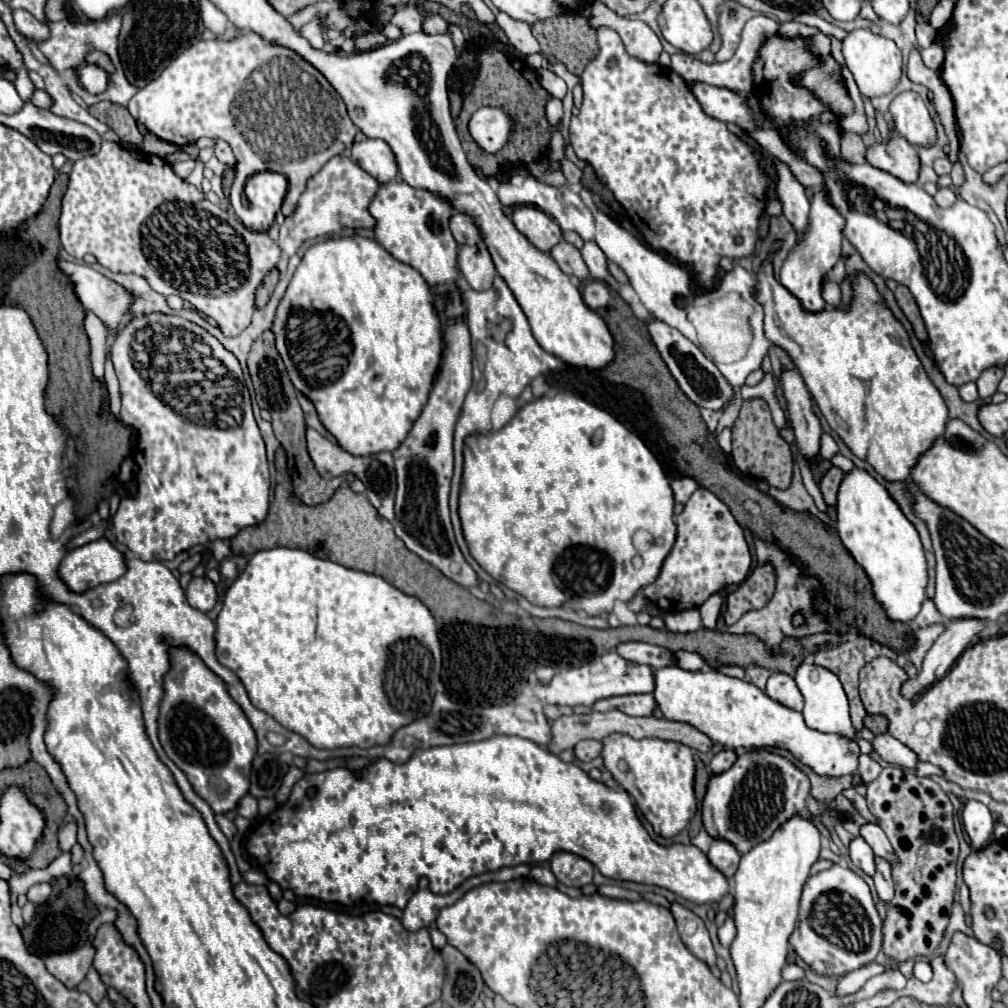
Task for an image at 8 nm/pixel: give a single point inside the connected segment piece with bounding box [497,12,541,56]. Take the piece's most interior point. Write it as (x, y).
(519, 33)

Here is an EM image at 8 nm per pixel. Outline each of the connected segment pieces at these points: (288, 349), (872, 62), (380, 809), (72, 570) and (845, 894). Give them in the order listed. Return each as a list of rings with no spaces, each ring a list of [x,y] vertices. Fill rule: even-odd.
[[[363,236],[329,238],[325,242],[311,246],[305,252],[305,256],[301,258],[301,264],[297,266],[297,270],[287,286],[283,300],[277,306],[275,320],[273,320],[273,334],[275,334],[277,350],[285,362],[285,368],[287,368],[287,374],[289,374],[293,386],[313,402],[321,424],[335,436],[339,446],[355,456],[393,452],[405,440],[405,434],[411,430],[413,420],[421,414],[421,410],[427,402],[427,396],[429,396],[429,390],[433,384],[433,376],[437,372],[439,358],[441,358],[441,322],[435,312],[433,296],[431,296],[431,290],[429,290],[425,278],[415,268],[395,260],[377,240],[363,238]]]
[[[859,28],[859,30],[847,32],[847,36],[843,38],[841,44],[843,44],[841,46],[843,60],[845,60],[847,68],[851,70],[863,96],[869,96],[869,98],[883,96],[895,88],[897,76],[891,70],[902,70],[902,56],[892,40],[873,34],[869,28]]]
[[[491,736],[491,738],[481,740],[481,742],[467,742],[467,744],[453,744],[453,746],[439,746],[439,748],[417,748],[405,764],[393,764],[385,758],[369,764],[363,770],[361,778],[355,776],[353,772],[349,772],[347,768],[335,768],[335,770],[327,770],[327,772],[319,772],[319,774],[305,774],[293,786],[289,802],[283,808],[277,808],[275,812],[271,812],[267,818],[263,818],[259,828],[251,834],[251,838],[247,842],[247,850],[265,868],[265,872],[269,874],[269,880],[277,882],[283,890],[289,888],[297,896],[307,896],[307,898],[317,898],[321,902],[337,902],[337,904],[347,904],[347,906],[357,902],[357,900],[365,900],[365,902],[377,902],[381,906],[393,904],[393,906],[403,910],[423,878],[427,880],[431,892],[449,894],[461,882],[465,882],[471,876],[477,876],[483,872],[493,872],[493,870],[505,868],[505,866],[539,864],[539,862],[549,860],[559,850],[573,852],[573,854],[587,858],[607,878],[631,880],[631,882],[641,882],[641,884],[655,884],[655,886],[661,886],[661,888],[675,892],[677,896],[681,896],[693,904],[715,904],[729,892],[729,878],[725,878],[725,874],[721,874],[709,862],[707,854],[703,854],[697,846],[673,844],[673,846],[665,848],[665,846],[659,846],[657,842],[653,842],[651,836],[647,834],[647,830],[643,828],[643,824],[637,820],[635,808],[633,808],[629,794],[625,790],[611,790],[605,784],[591,780],[587,776],[587,772],[583,772],[577,764],[567,764],[567,762],[559,760],[559,756],[541,748],[539,744],[525,740],[525,738],[519,738],[519,736]],[[309,786],[317,788],[315,798],[307,798],[305,792]]]
[[[99,538],[85,546],[73,548],[59,566],[59,576],[73,592],[85,592],[97,584],[113,582],[125,574],[123,552],[109,542]]]
[[[835,864],[833,868],[811,876],[803,886],[799,922],[789,942],[797,956],[815,972],[839,976],[873,962],[881,948],[883,920],[871,900],[869,886],[853,870]]]

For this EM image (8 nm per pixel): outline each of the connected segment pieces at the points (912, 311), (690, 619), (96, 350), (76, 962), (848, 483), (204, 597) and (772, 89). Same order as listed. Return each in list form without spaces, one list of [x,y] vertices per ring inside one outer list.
[[[897,286],[897,290],[895,290],[895,300],[897,300],[899,308],[903,310],[903,314],[907,316],[907,320],[911,322],[915,336],[917,336],[919,340],[927,342],[927,330],[925,330],[923,318],[921,318],[919,310],[917,310],[917,304],[915,304],[915,300],[913,300],[911,292],[909,292],[905,286]]]
[[[695,608],[675,612],[675,614],[663,614],[663,622],[671,632],[697,632],[703,626],[699,610]]]
[[[87,312],[87,318],[85,318],[85,330],[89,334],[89,340],[91,340],[91,364],[93,364],[93,374],[103,380],[103,360],[105,360],[105,328],[103,328],[103,322],[93,314],[93,312]]]
[[[87,942],[79,950],[47,956],[45,966],[67,988],[77,988],[79,982],[85,978],[87,970],[91,968],[93,956],[95,956],[95,948],[91,946],[91,942]]]
[[[853,468],[849,474],[845,474],[839,494],[837,494],[837,530],[841,536],[843,546],[851,552],[855,562],[865,570],[865,574],[871,580],[873,586],[873,596],[885,610],[887,618],[893,622],[911,622],[921,606],[927,588],[927,562],[923,554],[923,546],[919,540],[919,534],[915,526],[903,516],[901,508],[895,504],[895,500],[889,496],[885,486],[881,486],[873,476],[869,476],[865,470]]]
[[[201,576],[201,578],[193,578],[185,590],[187,594],[187,600],[193,608],[201,610],[201,612],[209,612],[215,602],[217,602],[217,590],[215,590],[215,584],[207,578],[207,576]]]
[[[771,36],[759,50],[759,56],[753,64],[753,74],[755,74],[755,84],[753,92],[757,94],[759,100],[765,98],[765,94],[771,94],[773,106],[765,106],[765,112],[781,126],[781,134],[785,136],[791,130],[793,120],[809,120],[813,116],[819,116],[823,122],[839,122],[839,118],[829,112],[819,98],[815,98],[809,90],[803,86],[797,86],[793,82],[795,74],[801,74],[803,70],[811,68],[817,64],[817,56],[809,54],[805,38],[781,38],[781,36]]]

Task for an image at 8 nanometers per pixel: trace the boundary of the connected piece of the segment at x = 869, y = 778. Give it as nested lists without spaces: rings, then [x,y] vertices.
[[[861,754],[861,760],[859,760],[859,776],[861,776],[861,782],[867,786],[869,782],[873,782],[881,772],[881,766],[871,758],[871,756],[865,756]]]

